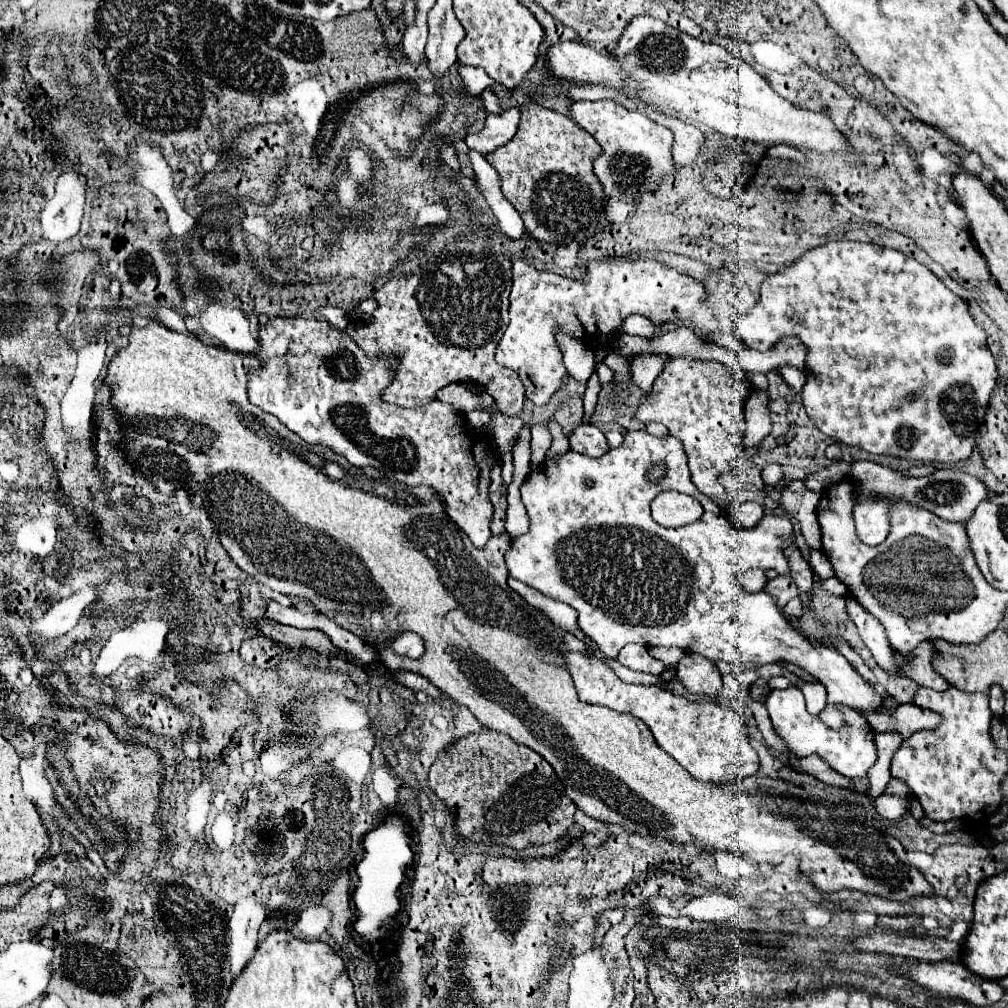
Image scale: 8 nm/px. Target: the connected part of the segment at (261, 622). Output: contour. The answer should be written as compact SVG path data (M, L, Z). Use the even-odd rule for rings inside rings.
M258 619L258 621L252 621L252 625L264 633L266 637L270 639L276 639L288 647L304 647L304 649L314 649L318 651L320 655L324 657L346 657L344 653L338 653L328 635L324 635L322 631L316 631L316 629L296 629L296 627L290 627L290 625L282 625L282 623L276 623L272 619Z

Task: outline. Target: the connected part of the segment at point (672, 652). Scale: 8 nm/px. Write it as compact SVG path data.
M650 647L648 653L650 653L654 659L662 661L666 669L676 669L678 661L684 657L684 651L678 649L678 647Z

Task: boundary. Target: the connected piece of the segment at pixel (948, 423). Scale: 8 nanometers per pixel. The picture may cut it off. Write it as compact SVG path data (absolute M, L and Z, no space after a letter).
M830 241L822 247L816 247L804 253L798 261L790 267L780 269L772 277L762 283L760 301L756 307L738 323L736 337L742 339L748 347L758 351L768 351L780 337L798 337L808 347L806 357L806 385L802 387L802 401L810 421L828 437L836 439L838 443L856 445L868 453L890 455L900 459L914 459L922 463L958 463L972 455L976 447L978 429L984 421L984 411L990 401L990 393L996 385L996 365L986 347L986 333L972 321L968 313L968 305L954 295L930 269L920 265L916 259L906 257L904 253L872 243L858 243L858 241Z

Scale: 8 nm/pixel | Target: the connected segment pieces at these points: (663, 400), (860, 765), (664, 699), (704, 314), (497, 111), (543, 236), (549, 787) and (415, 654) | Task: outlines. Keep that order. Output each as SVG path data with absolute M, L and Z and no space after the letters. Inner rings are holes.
M674 357L654 381L650 397L642 399L635 414L642 423L658 421L666 425L670 435L682 441L692 471L692 483L700 493L712 499L718 499L718 475L742 465L740 441L746 431L744 403L750 395L750 387L732 377L734 373L718 361ZM728 381L732 381L732 385Z
M786 687L786 689L774 689L770 691L766 699L766 709L770 713L770 719L774 723L774 729L778 735L788 743L788 747L798 755L820 755L828 761L832 769L836 769L842 775L862 775L862 769L870 769L878 761L878 747L874 743L874 731L864 715L858 715L856 711L846 711L846 731L830 731L816 715L810 715L806 711L804 695L798 687Z
M562 651L566 669L578 691L578 699L590 705L602 705L612 711L630 713L644 721L658 747L672 755L694 779L728 783L750 777L758 769L758 755L748 743L748 727L737 713L713 703L688 701L660 685L622 683L600 659L582 653Z
M602 259L592 261L588 265L588 271L580 279L562 277L548 271L536 271L524 261L516 261L512 265L512 293L510 293L510 325L504 331L504 337L500 339L496 347L496 361L504 367L512 367L512 371L518 373L520 381L526 387L526 397L534 401L536 405L546 405L552 397L552 393L566 381L568 371L562 363L562 353L556 345L554 331L556 327L564 327L570 335L582 339L584 343L592 345L604 333L616 331L622 321L628 315L644 315L650 321L668 323L668 321L682 321L686 327L692 327L694 333L706 341L710 333L718 329L716 321L712 319L712 309L706 305L706 289L696 283L692 277L682 275L670 267L664 267L652 259L636 259L636 261L620 261L620 259Z
M482 95L482 101L484 101L484 107L486 107L488 113L492 113L492 115L502 115L504 113L496 95Z
M528 103L520 111L522 119L516 135L506 145L486 155L486 161L500 175L502 195L516 207L516 211L524 221L526 233L532 239L552 245L568 245L568 243L586 245L588 239L592 239L596 233L606 231L610 225L610 219L606 215L604 189L592 171L592 163L598 157L600 147L598 143L594 143L594 139L590 139L590 135L586 135L578 127L578 123L574 123L566 115L540 107L538 103Z
M480 729L452 743L446 753L432 763L428 773L428 785L454 815L454 831L460 841L468 839L472 843L500 847L504 845L514 851L524 851L528 847L552 843L566 837L570 825L574 823L576 805L564 793L564 787L556 777L552 765L546 759L540 759L540 755L530 747L518 745L508 735L492 729Z
M410 631L400 633L398 637L394 637L394 639L392 639L390 643L386 643L384 647L390 649L390 651L394 651L394 653L400 655L400 657L410 657L410 659L420 659L420 657L426 653L424 641L422 641L416 633L410 633Z

